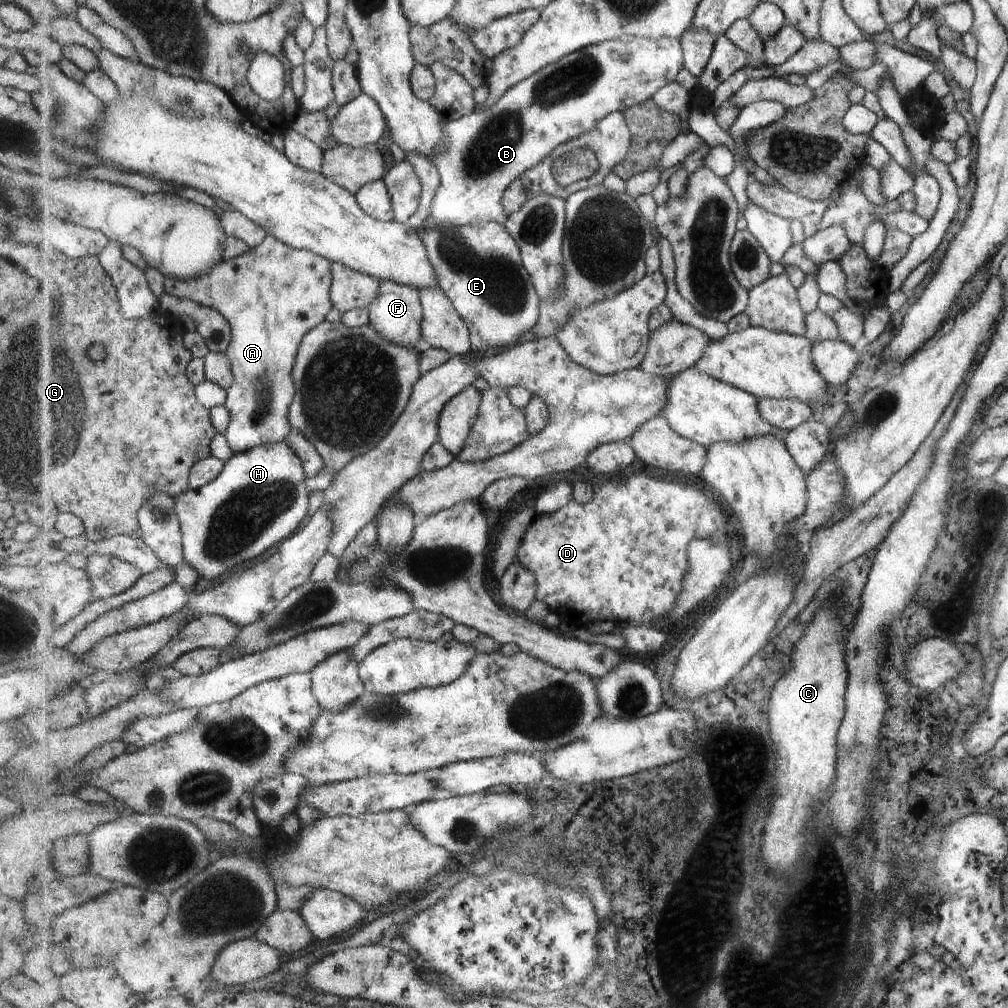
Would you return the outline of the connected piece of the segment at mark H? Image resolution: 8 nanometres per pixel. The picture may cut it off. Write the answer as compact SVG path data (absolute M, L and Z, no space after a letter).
M287 441L267 443L243 453L236 453L226 462L223 473L199 490L185 490L173 497L173 511L181 524L184 562L197 571L200 578L210 581L225 577L237 566L263 556L269 548L290 538L304 524L309 514L309 487L303 462Z

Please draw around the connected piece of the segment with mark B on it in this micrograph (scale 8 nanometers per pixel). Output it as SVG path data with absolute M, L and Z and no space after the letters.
M645 36L626 37L621 40L607 40L603 44L587 46L575 50L559 62L537 70L530 78L511 86L495 106L487 110L476 109L471 114L447 118L443 116L442 128L445 132L443 142L447 148L439 148L433 162L438 168L441 186L435 194L431 206L431 218L425 229L433 226L479 225L485 222L499 222L505 225L508 220L506 207L503 206L503 194L507 188L520 179L521 174L535 168L559 146L579 138L585 132L591 132L598 126L601 118L607 118L611 112L624 112L651 100L663 86L676 82L684 68L684 53L679 38L645 38Z

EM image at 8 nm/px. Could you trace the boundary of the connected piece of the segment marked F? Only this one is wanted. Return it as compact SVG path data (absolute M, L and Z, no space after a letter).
M381 280L379 284L379 295L370 305L370 322L378 332L381 332L387 342L399 344L399 346L411 346L419 352L424 351L424 341L421 332L421 320L423 320L422 303L420 292L413 286L405 286L393 280Z

